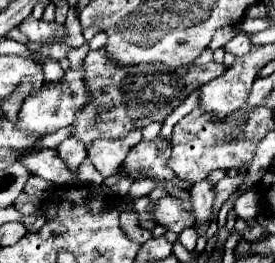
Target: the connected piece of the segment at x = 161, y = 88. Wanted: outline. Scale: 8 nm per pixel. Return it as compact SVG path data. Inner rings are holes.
M103 49L89 51L83 69L87 75L87 85L93 93L91 103L87 103L75 119L75 133L79 141L89 145L95 139L119 139L133 129L141 129L153 121L165 121L171 109L179 107L187 99L187 89L191 85L205 85L213 81L221 73L225 73L223 65L207 63L207 65L183 65L171 67L165 63L141 63L133 67L119 67L105 57Z

